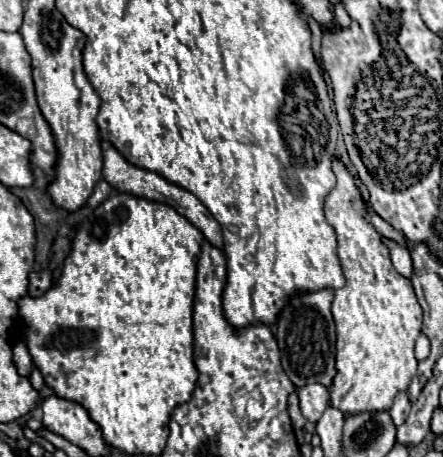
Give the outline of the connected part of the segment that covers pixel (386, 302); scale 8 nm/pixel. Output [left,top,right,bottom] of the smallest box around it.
[325,159,421,417]

